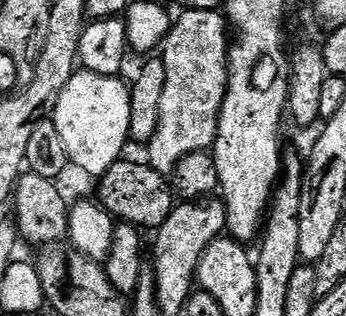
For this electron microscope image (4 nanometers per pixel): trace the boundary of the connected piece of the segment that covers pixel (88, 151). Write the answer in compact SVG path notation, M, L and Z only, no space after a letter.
M75 71L72 79L68 79L68 87L60 91L60 99L56 103L52 119L56 123L56 131L60 131L60 139L64 139L64 147L68 151L73 168L101 175L123 156L122 148L130 141L130 85L122 80L121 76L109 77Z

